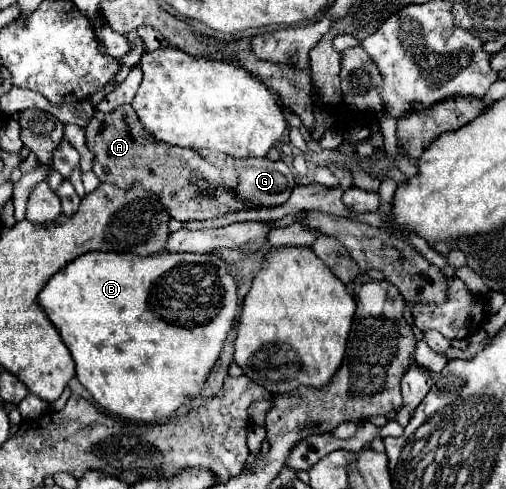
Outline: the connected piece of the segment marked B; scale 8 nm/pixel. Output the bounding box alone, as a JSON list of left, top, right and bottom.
[38,251,238,423]

